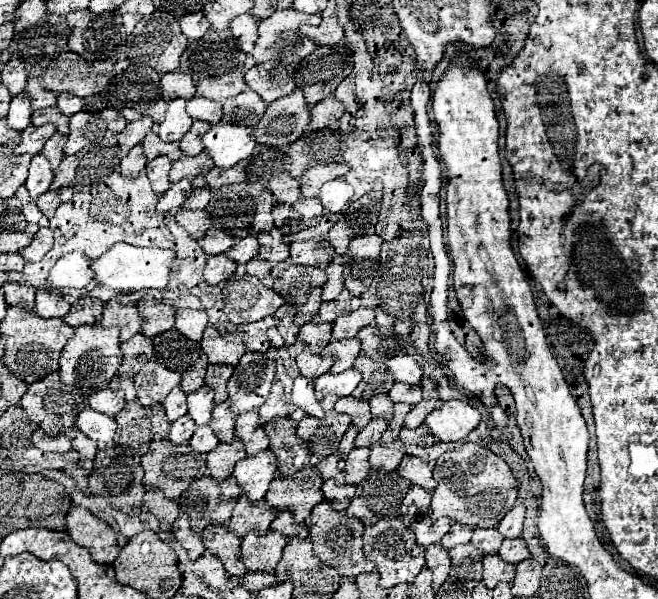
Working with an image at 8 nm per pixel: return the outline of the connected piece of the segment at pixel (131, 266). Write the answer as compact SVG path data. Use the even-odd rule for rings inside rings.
M115 243L109 251L91 261L91 269L95 273L95 285L109 287L115 293L135 293L151 287L165 289L173 257L175 253L169 249L139 249L127 243Z

